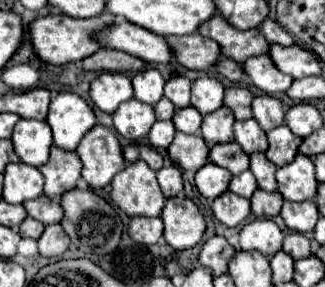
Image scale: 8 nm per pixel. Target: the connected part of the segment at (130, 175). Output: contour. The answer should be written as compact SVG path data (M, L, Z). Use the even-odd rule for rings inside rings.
M147 162L127 164L111 182L111 200L127 216L159 216L165 196Z

